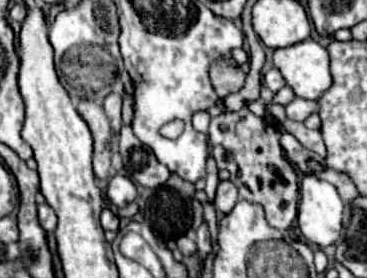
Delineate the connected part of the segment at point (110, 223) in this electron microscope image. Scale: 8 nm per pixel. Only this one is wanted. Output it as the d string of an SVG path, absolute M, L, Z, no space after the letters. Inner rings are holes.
M102 209L100 223L102 223L102 227L104 227L104 229L118 231L118 217L116 217L116 215L114 215L114 211L110 211L110 209Z

